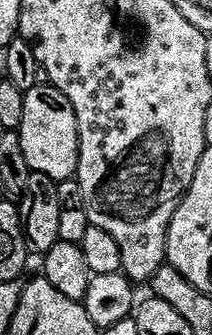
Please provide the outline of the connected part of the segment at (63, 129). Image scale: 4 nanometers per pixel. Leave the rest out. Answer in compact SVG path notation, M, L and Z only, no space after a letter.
M37 84L24 90L23 99L25 109L18 131L25 164L29 164L31 170L45 172L45 176L56 180L72 177L79 155L77 116L73 116L73 104L69 104L63 93L50 84Z

